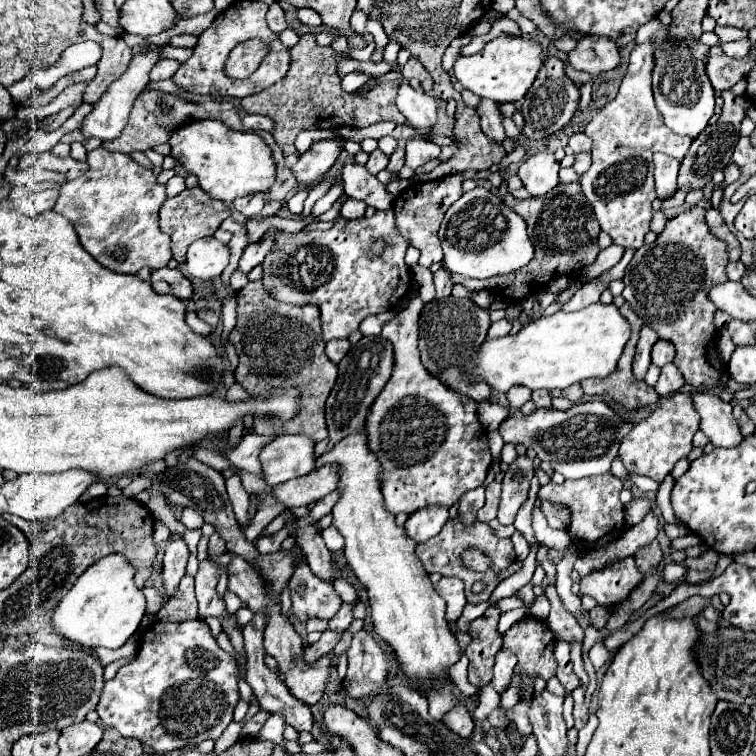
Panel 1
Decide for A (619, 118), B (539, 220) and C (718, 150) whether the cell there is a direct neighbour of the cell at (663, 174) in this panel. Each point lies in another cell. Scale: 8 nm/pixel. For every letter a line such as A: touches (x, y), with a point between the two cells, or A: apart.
A: touches (654, 167)
B: apart
C: touches (678, 174)

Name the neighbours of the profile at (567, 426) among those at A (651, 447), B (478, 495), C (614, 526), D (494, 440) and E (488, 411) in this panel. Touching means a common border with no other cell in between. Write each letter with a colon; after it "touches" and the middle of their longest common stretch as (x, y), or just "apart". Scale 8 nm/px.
A: touches (621, 439)
B: apart
C: touches (587, 476)
D: touches (501, 436)
E: touches (503, 420)

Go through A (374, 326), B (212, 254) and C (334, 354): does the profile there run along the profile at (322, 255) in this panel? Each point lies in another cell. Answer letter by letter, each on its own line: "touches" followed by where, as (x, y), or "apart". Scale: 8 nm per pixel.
A: touches (373, 315)
B: apart
C: touches (337, 338)

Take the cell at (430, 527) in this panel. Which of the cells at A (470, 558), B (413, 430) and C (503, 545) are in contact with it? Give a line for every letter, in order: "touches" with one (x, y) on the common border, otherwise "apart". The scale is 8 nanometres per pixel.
A: apart
B: touches (429, 507)
C: touches (435, 535)

